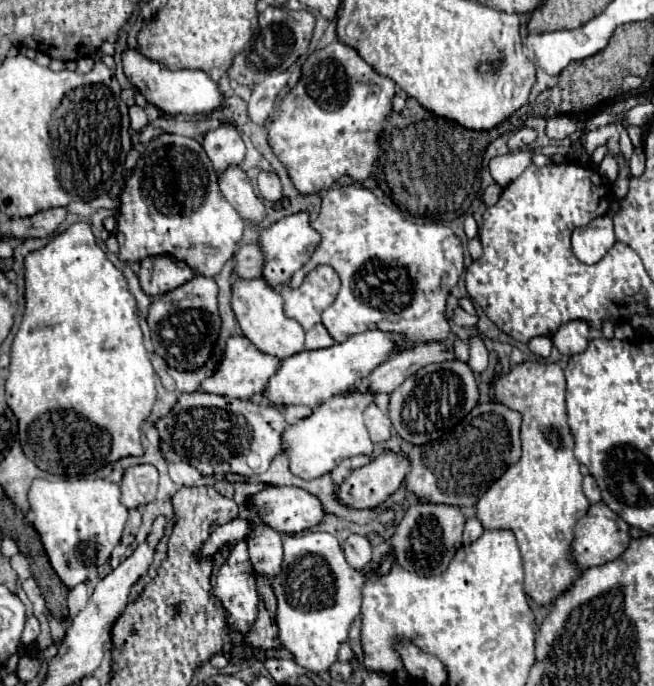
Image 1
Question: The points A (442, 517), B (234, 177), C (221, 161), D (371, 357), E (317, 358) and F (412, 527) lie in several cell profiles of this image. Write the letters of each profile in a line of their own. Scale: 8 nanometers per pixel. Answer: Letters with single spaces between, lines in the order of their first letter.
A F
B
C
D E

